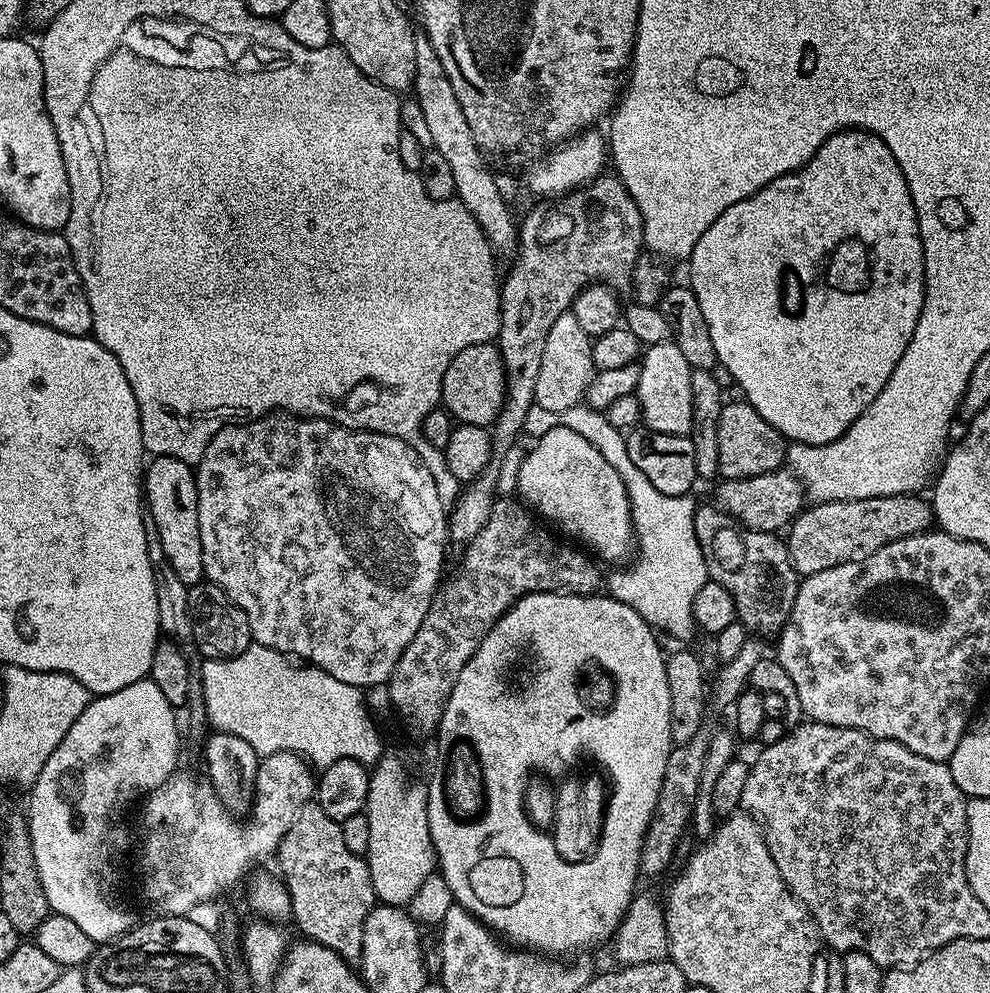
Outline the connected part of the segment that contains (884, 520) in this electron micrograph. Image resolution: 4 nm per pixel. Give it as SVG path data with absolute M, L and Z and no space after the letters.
M909 494L813 503L805 507L787 529L790 562L797 573L805 577L818 574L818 570L830 570L830 566L858 562L874 554L874 550L882 550L882 546L898 542L898 538L927 532L933 527L934 517L931 503L922 497L920 494Z

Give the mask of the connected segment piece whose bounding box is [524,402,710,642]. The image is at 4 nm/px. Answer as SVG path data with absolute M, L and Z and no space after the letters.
M582 402L564 411L543 409L536 403L527 410L524 432L529 437L541 436L558 427L581 434L618 471L626 486L638 562L612 573L609 580L607 577L609 595L634 609L654 630L664 630L682 642L690 639L698 630L692 614L693 600L710 578L694 530L697 505L689 495L668 495L655 489L650 478L631 461L625 433L614 427L603 411Z

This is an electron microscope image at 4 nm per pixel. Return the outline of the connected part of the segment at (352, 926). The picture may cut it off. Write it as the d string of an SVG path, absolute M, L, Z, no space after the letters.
M313 802L305 806L298 818L294 818L294 826L286 830L274 856L275 859L280 859L279 875L288 887L292 907L291 919L296 920L297 926L300 927L299 935L334 950L346 961L356 962L362 954L362 926L376 907L378 899L365 857L354 855L346 846L347 841L341 821L330 818L326 810L322 810L319 804Z

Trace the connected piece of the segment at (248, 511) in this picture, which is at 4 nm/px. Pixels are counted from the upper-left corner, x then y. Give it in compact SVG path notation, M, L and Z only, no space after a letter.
M269 414L247 422L228 424L222 430L218 430L218 434L214 434L214 438L206 446L204 457L200 459L199 464L195 465L194 471L196 473L196 489L198 490L198 534L202 538L202 566L205 577L211 583L218 585L228 595L230 602L234 602L234 606L238 606L238 610L242 610L242 614L246 614L246 622L250 622L253 641L267 648L283 652L297 661L307 662L313 668L326 670L326 674L334 674L334 678L338 678L338 682L350 682L350 686L358 686L362 690L369 690L368 688L374 687L375 684L387 685L394 666L398 666L398 658L402 658L406 646L410 646L414 634L418 634L418 626L422 626L426 614L432 609L432 601L442 584L440 571L444 568L444 543L449 543L450 540L446 505L442 502L442 498L438 498L438 486L434 482L434 474L430 474L426 462L422 462L420 455L406 442L381 432L344 428L341 424L332 423L331 420L314 420L310 416Z

